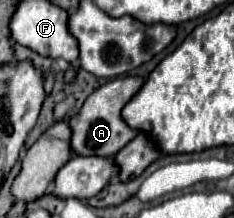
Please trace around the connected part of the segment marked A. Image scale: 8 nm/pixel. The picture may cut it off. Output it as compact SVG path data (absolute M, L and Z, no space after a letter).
M128 76L116 78L98 90L94 90L84 102L76 124L72 124L72 150L78 156L114 156L120 152L132 138L138 136L138 130L130 128L122 118L122 108L134 98L134 94L144 86L144 78Z

